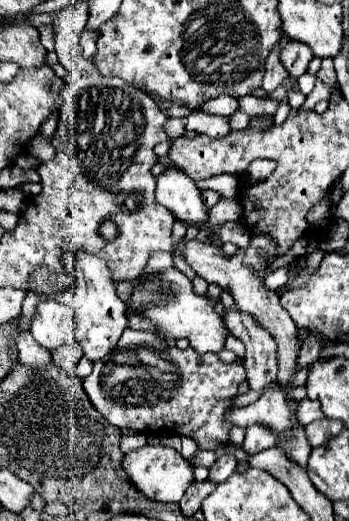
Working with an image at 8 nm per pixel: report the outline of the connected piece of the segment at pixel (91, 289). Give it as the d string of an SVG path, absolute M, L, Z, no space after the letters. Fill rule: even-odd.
M81 250L69 252L63 256L65 268L77 276L77 286L73 294L73 310L75 310L75 340L83 350L83 356L89 362L103 360L121 338L127 328L125 304L119 300L115 292L115 282L109 280L109 268L95 256L89 256Z

